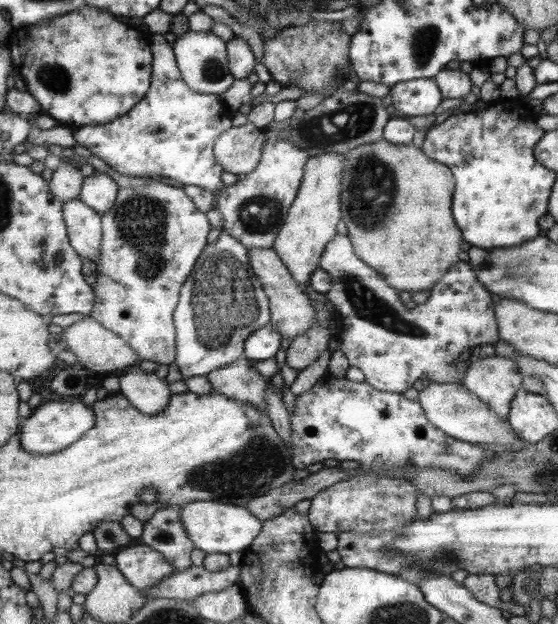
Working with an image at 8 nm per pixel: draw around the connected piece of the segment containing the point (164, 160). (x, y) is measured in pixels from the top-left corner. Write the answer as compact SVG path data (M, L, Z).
M163 34L150 36L150 42L153 42L153 54L157 54L157 74L153 74L153 90L149 90L149 98L144 98L145 102L139 102L129 113L107 125L74 128L75 140L119 174L141 178L167 176L181 184L200 186L216 195L221 194L227 184L221 182L221 173L224 170L215 158L213 143L219 134L231 128L233 112L223 106L215 94L201 94L185 82L171 44Z

